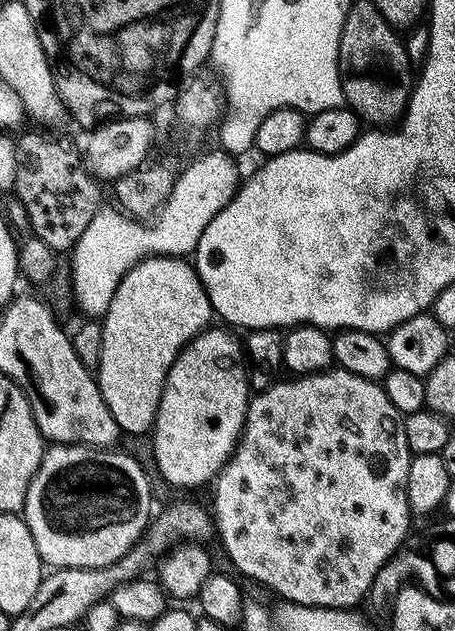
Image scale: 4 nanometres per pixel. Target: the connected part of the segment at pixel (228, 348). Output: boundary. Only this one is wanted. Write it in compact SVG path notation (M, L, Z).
M220 328L204 329L188 341L167 371L151 438L153 437L153 457L157 460L157 469L173 485L208 486L228 463L229 456L237 450L237 443L241 440L251 396L249 374L243 360L242 342L238 338L236 341L229 334L232 332L228 328Z

